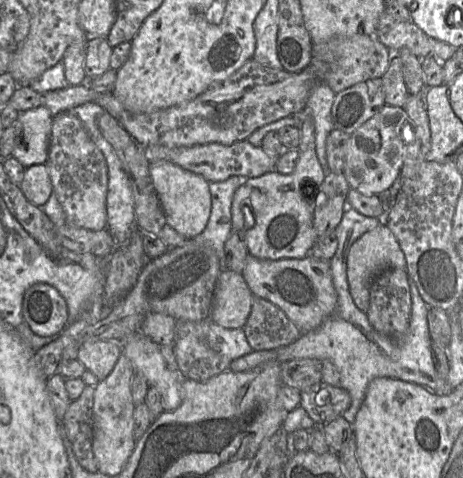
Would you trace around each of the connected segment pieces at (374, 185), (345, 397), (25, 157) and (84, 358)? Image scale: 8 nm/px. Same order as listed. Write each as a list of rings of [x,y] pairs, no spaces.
[[[385,104],[351,134],[344,165],[344,176],[351,189],[366,196],[381,195],[398,180],[407,147],[402,138],[405,124],[410,124],[410,118],[404,108]]]
[[[324,382],[313,391],[301,393],[302,407],[317,426],[322,426],[342,414],[349,408],[351,398],[341,387],[333,387]]]
[[[42,105],[19,113],[16,119],[18,136],[11,157],[25,168],[45,164],[53,117],[48,108]]]
[[[117,340],[80,342],[77,359],[102,381],[114,369],[121,355],[122,343]]]

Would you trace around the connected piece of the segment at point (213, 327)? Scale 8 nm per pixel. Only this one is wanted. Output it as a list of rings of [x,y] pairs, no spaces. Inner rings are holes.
[[[210,322],[207,342],[213,350],[226,356],[231,362],[253,351],[243,328],[226,329],[213,322]]]

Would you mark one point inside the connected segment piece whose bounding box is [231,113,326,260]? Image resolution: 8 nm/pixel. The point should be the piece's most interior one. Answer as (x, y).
(282, 205)

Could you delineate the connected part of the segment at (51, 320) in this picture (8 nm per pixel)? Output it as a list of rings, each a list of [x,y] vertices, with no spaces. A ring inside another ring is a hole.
[[[46,283],[34,284],[25,291],[22,315],[31,331],[41,337],[58,335],[68,325],[65,299]]]

